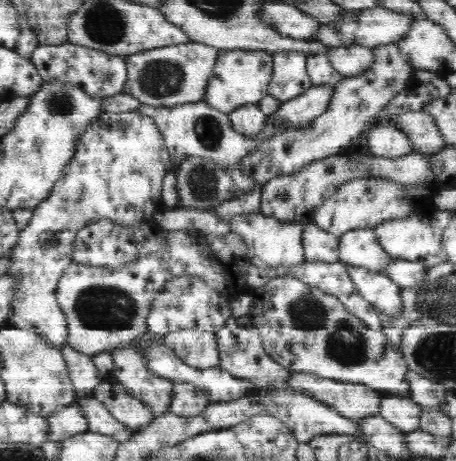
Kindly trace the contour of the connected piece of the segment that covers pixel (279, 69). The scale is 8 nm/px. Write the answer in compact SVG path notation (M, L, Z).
M282 51L273 53L273 75L268 95L286 102L296 98L313 84L306 70L306 53Z

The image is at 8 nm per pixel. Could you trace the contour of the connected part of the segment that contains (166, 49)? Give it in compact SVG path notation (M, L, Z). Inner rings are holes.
M200 42L161 46L124 56L127 80L124 91L143 105L173 107L189 102L200 102L206 96L209 79L213 74L219 49Z

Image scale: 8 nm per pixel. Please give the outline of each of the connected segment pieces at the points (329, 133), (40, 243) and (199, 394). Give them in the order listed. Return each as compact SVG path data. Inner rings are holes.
M397 43L370 48L374 62L370 70L360 76L344 77L334 89L328 108L306 129L286 129L263 140L251 153L241 160L241 169L263 185L276 176L294 174L312 162L336 155L349 146L352 139L360 136L373 118L394 96L409 87L414 69L407 57L400 52Z
M104 111L93 121L90 121L87 129L84 129L83 134L80 135L76 145L76 152L70 159L68 166L64 169L63 175L55 182L52 192L33 210L32 219L28 222L28 225L21 230L17 246L13 249L11 262L12 268L10 268L9 276L14 277L14 279L20 279L18 292L14 294L14 300L11 304L13 315L10 320L13 323L13 326L27 331L32 331L54 347L62 348L62 346L66 345L66 338L68 338L68 321L66 321L66 315L62 313L62 309L60 309L58 301L56 301L56 288L58 287L60 278L62 278L65 271L73 263L73 244L78 232L80 232L80 229L84 228L84 226L88 226L90 222L99 221L102 220L102 218L108 218L121 226L140 225L142 223L147 223L148 220L152 220L153 223L153 215L156 213L156 210L158 210L158 206L163 202L161 199L161 188L164 176L166 176L170 170L174 170L174 166L171 164L171 158L168 149L166 148L164 137L156 126L156 123L149 116L146 116L139 111L120 114Z
M174 383L169 410L181 417L193 417L202 414L211 403L209 395L196 385Z

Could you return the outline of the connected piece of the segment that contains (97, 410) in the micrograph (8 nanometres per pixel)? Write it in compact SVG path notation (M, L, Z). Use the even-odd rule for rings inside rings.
M93 396L77 398L75 404L80 405L80 409L84 411L90 432L111 436L120 444L124 444L128 438L132 438L132 434L135 434L135 429L118 422L108 408L104 406L104 403L96 400Z

